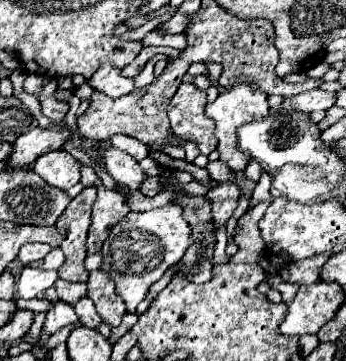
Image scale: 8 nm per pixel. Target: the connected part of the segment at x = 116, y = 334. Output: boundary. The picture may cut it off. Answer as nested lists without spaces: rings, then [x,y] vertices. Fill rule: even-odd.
[[[125,313],[123,315],[123,321],[121,321],[121,325],[119,327],[115,327],[115,329],[111,329],[111,337],[109,337],[109,341],[111,343],[115,343],[121,335],[125,335],[133,325],[135,325],[135,321],[139,319],[139,315],[137,313]]]

